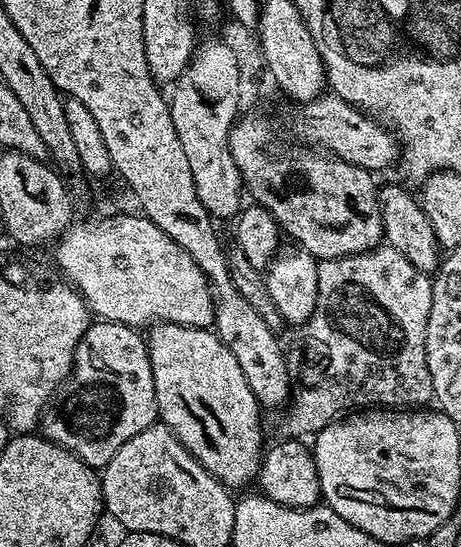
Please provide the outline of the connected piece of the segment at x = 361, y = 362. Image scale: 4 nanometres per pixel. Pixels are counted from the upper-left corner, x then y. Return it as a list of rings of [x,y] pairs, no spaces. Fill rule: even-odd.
[[[378,246],[354,256],[322,260],[317,269],[319,294],[315,314],[296,329],[293,349],[287,352],[295,387],[291,392],[293,409],[281,424],[285,431],[282,433],[289,438],[309,438],[323,431],[332,420],[340,420],[354,410],[369,410],[374,406],[386,410],[413,410],[428,405],[425,403],[433,400],[425,353],[427,318],[431,314],[433,297],[430,273],[415,270],[399,250],[388,246]]]

